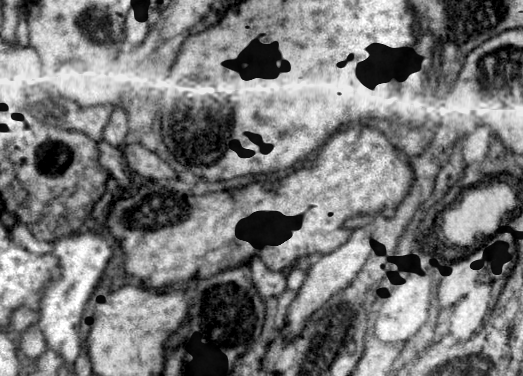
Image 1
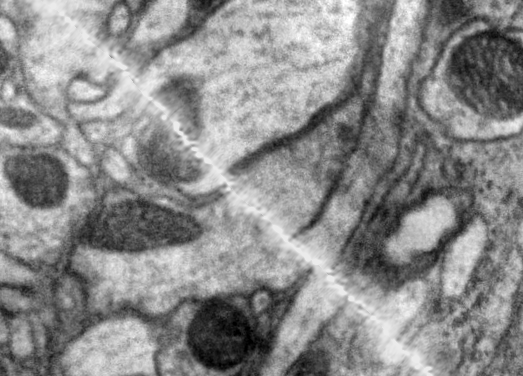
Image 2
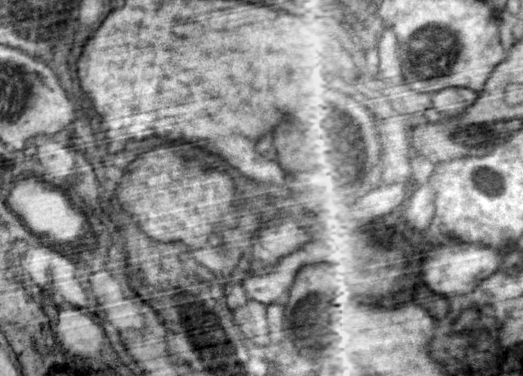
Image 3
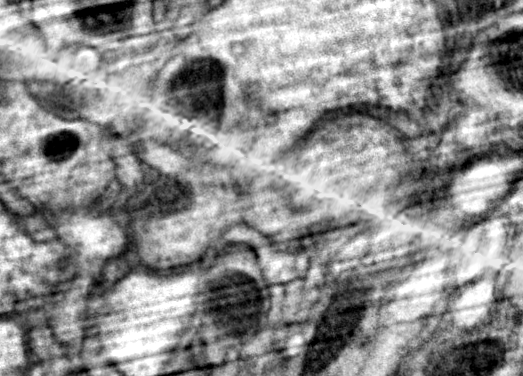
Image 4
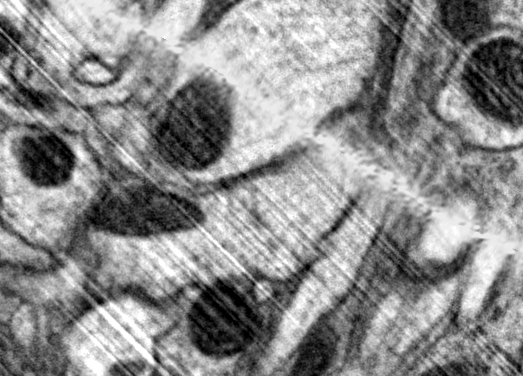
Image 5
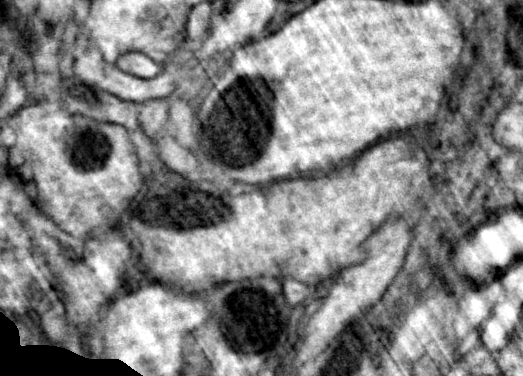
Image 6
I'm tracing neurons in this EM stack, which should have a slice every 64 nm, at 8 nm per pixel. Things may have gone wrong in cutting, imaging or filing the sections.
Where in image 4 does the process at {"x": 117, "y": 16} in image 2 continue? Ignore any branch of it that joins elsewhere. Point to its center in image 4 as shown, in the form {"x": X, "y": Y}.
{"x": 141, "y": 23}

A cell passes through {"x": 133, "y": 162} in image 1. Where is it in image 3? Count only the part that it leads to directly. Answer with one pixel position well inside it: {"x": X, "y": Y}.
{"x": 379, "y": 202}

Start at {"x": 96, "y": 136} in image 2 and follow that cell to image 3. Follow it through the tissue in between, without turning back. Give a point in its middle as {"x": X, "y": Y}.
{"x": 421, "y": 168}

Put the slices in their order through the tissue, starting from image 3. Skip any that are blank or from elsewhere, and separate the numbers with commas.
3, 4, 1, 6, 5, 2

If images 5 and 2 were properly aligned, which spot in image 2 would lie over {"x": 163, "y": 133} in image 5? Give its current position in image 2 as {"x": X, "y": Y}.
{"x": 155, "y": 146}

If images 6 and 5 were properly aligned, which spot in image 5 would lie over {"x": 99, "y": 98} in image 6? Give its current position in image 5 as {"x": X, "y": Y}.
{"x": 57, "y": 109}

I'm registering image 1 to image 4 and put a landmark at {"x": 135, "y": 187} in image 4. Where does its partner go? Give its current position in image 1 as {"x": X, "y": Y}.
{"x": 131, "y": 199}

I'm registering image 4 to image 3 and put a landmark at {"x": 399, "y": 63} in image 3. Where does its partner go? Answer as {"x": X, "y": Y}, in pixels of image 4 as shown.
{"x": 133, "y": 20}

